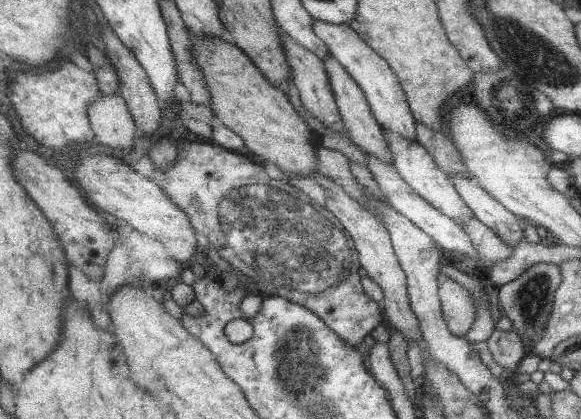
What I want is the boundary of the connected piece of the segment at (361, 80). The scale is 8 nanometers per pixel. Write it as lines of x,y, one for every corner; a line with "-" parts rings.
313,18
311,27
313,33
326,45
328,53
341,64
341,67
361,89
377,123
383,129
397,132
408,140
415,140
416,120
411,115
405,94
388,63
377,52
374,52
348,24
330,24

